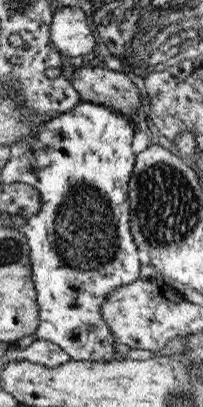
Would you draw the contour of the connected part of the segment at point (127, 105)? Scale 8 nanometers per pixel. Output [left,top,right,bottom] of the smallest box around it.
[70,66,141,120]

